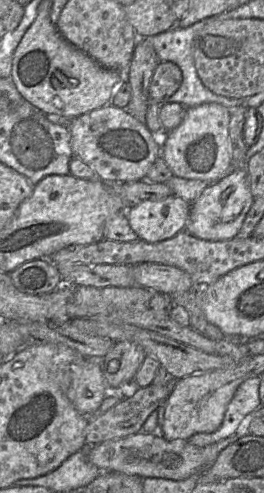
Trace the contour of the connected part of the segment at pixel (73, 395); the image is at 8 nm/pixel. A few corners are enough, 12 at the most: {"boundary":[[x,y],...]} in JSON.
{"boundary":[[102,359],[71,364],[67,397],[85,417],[107,396]]}

